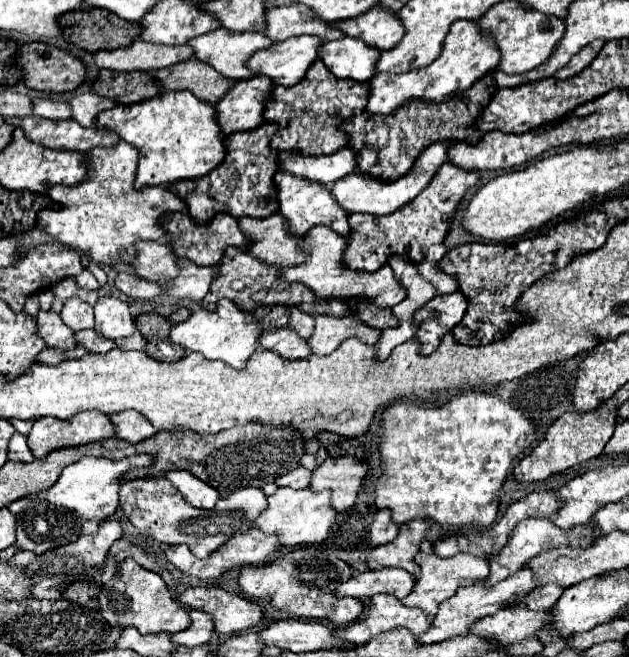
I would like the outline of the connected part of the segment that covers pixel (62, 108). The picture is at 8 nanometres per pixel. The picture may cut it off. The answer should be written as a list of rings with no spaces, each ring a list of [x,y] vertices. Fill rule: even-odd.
[[[34,99],[34,115],[44,119],[70,119],[70,103],[54,101],[54,99]]]

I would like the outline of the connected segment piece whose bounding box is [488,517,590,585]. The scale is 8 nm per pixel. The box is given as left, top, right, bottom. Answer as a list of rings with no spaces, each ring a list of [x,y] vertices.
[[[528,517],[524,521],[520,521],[516,525],[516,529],[512,531],[506,547],[490,557],[490,575],[488,575],[488,583],[498,583],[502,579],[506,579],[508,575],[514,575],[518,569],[522,569],[532,557],[536,557],[538,553],[558,547],[558,545],[572,545],[572,547],[588,547],[590,545],[590,527],[588,525],[576,525],[574,529],[556,529],[554,521],[550,521],[548,517]]]

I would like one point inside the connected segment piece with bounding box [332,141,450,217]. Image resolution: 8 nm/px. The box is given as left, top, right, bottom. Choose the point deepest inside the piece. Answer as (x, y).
(355, 192)

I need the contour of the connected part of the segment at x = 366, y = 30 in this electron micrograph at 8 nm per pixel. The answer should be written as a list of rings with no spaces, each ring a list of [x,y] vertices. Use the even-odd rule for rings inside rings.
[[[380,5],[362,13],[360,17],[336,21],[332,25],[336,29],[344,31],[348,37],[362,39],[368,45],[378,47],[382,51],[394,47],[404,37],[402,21],[394,13],[390,13],[388,9],[382,9]]]

